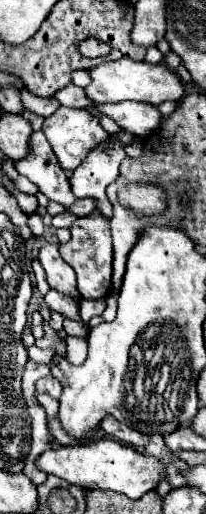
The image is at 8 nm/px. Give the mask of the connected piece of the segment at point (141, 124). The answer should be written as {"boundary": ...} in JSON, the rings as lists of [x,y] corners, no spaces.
{"boundary":[[[124,101],[118,105],[96,105],[100,113],[112,117],[124,131],[134,133],[136,137],[150,137],[156,133],[164,121],[164,115],[156,105]]]}

